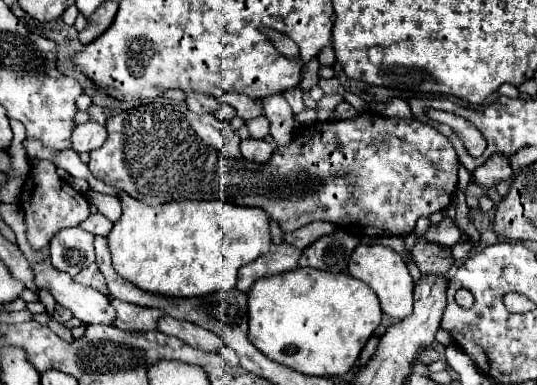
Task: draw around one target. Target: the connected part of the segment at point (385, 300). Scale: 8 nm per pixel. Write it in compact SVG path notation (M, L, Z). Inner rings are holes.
M357 245L347 269L349 269L349 275L353 275L355 279L361 279L377 293L385 315L389 315L395 321L401 321L411 315L415 283L413 283L409 269L399 253L395 253L393 249L383 247L383 245Z

